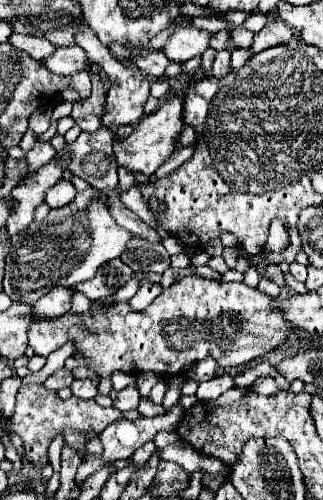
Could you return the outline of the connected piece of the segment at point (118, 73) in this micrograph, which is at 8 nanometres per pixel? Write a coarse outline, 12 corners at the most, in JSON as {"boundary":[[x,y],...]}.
{"boundary":[[89,26],[75,36],[109,78],[103,126],[137,124],[149,78],[125,66]]}

